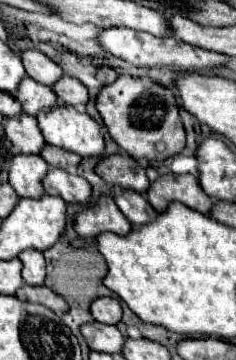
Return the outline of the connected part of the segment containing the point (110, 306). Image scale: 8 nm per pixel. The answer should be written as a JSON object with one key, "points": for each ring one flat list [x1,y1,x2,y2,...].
{"points":[[96,298,90,312,102,324,118,324,122,320,122,306,114,298]]}

